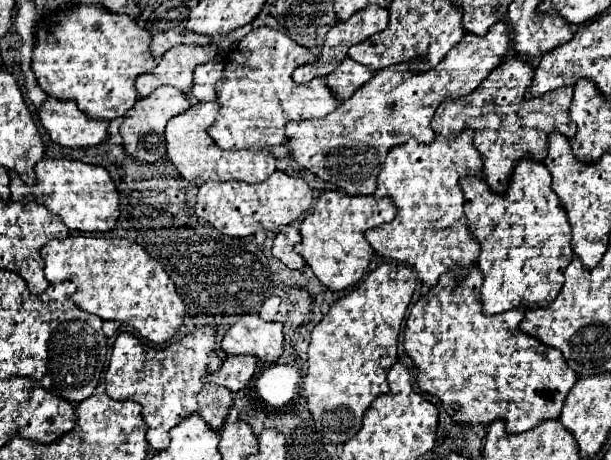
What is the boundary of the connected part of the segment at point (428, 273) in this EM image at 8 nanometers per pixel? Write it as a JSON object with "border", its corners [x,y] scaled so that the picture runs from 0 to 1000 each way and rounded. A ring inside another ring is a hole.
{"border":[[[769,283],[743,304],[714,296],[707,313],[668,304],[635,330],[619,383],[612,426],[638,430],[651,452],[651,465],[642,483],[599,504],[599,522],[619,557],[678,583],[684,604],[704,626],[717,617],[717,604],[727,591],[743,591],[750,578],[756,583],[756,600],[763,600],[766,583],[782,565],[786,535],[766,500],[756,457],[759,417],[753,409],[753,387],[789,383],[789,339],[779,330],[773,304],[776,287]]]}

